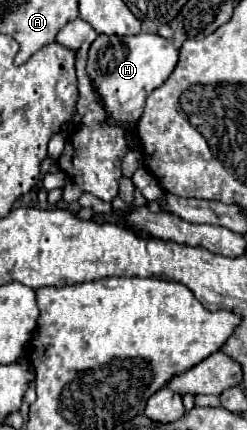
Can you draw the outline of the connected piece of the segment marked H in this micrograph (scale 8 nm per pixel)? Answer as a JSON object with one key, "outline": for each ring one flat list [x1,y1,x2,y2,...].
{"outline":[[137,33,131,37,99,35,89,49,87,73,93,79,95,89,103,97,103,105,107,105,107,121,115,125,137,121,143,113,147,95,171,75,177,59,179,49,173,45,173,41,163,39,157,33]]}

